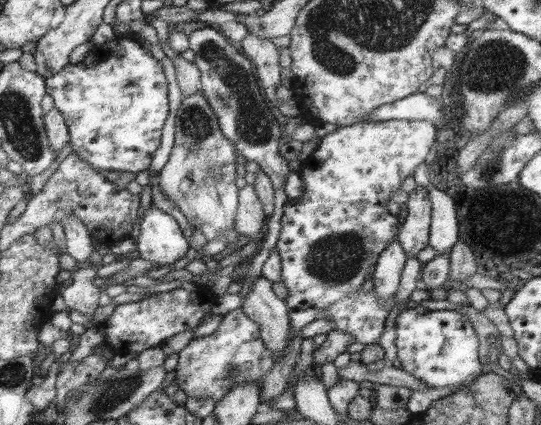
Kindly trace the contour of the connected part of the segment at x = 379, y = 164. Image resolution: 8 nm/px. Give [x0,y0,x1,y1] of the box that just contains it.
[261,121,436,403]

